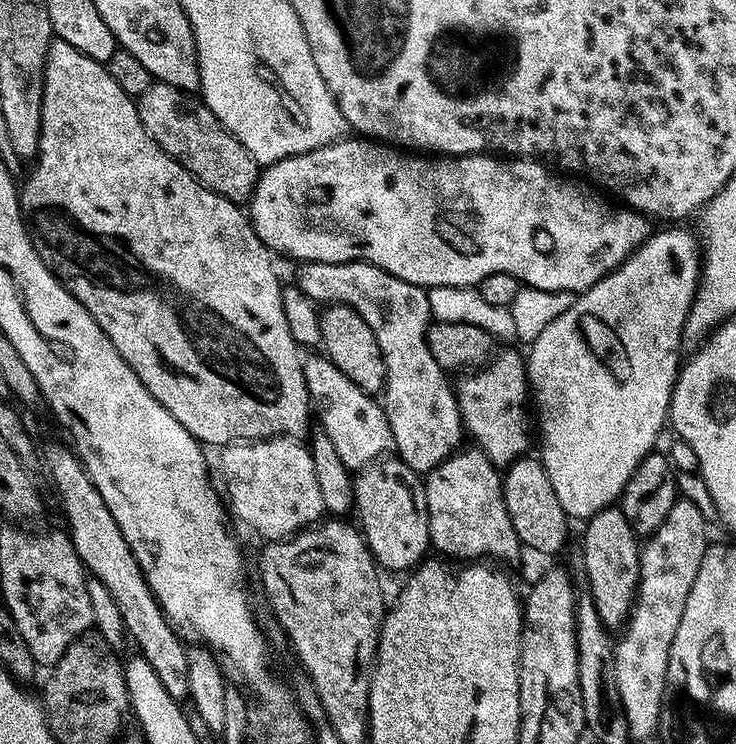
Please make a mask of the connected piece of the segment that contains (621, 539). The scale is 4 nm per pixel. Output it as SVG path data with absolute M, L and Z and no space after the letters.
M619 507L603 508L591 517L584 528L584 572L588 575L587 591L591 593L598 617L608 630L619 629L632 612L636 589L640 586L641 541L626 522Z

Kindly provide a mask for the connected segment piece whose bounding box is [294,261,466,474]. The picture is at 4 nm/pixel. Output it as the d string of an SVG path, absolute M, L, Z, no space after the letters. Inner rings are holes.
M303 261L297 268L295 285L310 299L318 304L340 303L351 306L362 314L366 326L374 330L378 338L380 352L384 356L386 378L382 393L382 407L386 422L390 422L394 452L410 470L427 474L437 468L461 447L460 439L465 439L464 421L460 419L460 404L456 401L456 392L448 385L445 369L434 362L428 345L428 325L433 323L428 293L414 283L408 283L388 271L364 261L350 263L314 263Z

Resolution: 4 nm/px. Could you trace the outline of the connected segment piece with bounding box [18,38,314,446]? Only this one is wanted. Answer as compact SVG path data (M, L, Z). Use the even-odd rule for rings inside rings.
M59 38L51 41L48 56L45 58L41 140L34 165L36 169L32 176L26 177L24 184L22 180L18 188L21 213L29 221L40 220L47 212L53 216L52 225L40 224L36 229L31 229L32 245L36 248L36 253L45 266L60 277L64 289L74 298L78 298L82 306L86 306L94 322L102 326L110 342L114 342L118 354L122 354L130 370L138 374L146 390L150 390L154 399L166 410L170 410L170 414L174 414L174 418L178 418L178 422L182 422L186 430L190 430L194 439L204 446L227 446L269 438L300 438L304 431L309 431L308 419L313 419L314 409L304 377L301 349L290 334L290 326L286 326L286 310L282 310L282 281L272 265L273 253L258 238L251 219L241 205L210 191L205 184L195 180L173 156L161 150L146 126L142 126L136 100L122 90L108 73L107 67L99 60L86 58L82 50L74 50L70 42Z

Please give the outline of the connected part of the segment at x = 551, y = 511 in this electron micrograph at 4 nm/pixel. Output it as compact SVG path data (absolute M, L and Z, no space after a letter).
M528 459L516 460L503 473L506 510L510 514L510 522L514 522L514 534L518 534L521 545L525 549L533 548L544 556L552 556L562 551L568 540L570 517L562 510L562 502L558 502L558 494L554 494L554 486L550 486L543 464L539 459Z

